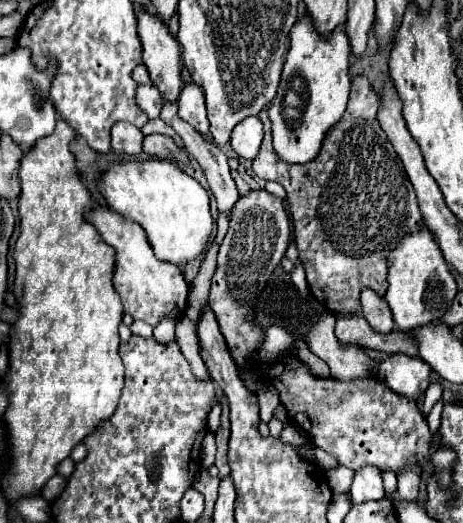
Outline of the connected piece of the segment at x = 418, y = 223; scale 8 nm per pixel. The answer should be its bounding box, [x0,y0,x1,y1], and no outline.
[252,77,422,317]

